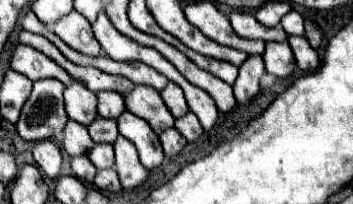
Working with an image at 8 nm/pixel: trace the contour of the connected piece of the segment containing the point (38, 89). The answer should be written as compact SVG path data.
M54 78L34 82L34 90L26 100L16 130L26 142L56 138L64 130L68 116L64 110L64 84Z

